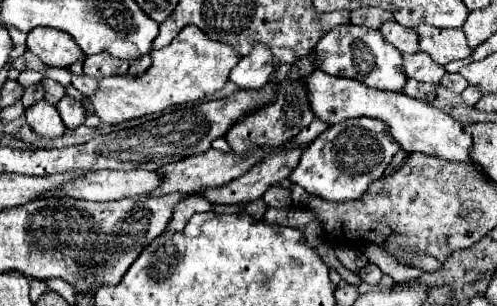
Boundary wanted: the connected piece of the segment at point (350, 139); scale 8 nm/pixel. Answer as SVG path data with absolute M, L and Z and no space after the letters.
M360 118L356 122L344 120L340 124L328 126L322 136L304 148L302 160L290 174L290 180L300 184L308 194L320 196L324 200L356 200L366 192L372 180L378 180L384 174L398 150L400 144L390 136L388 124L370 118Z

